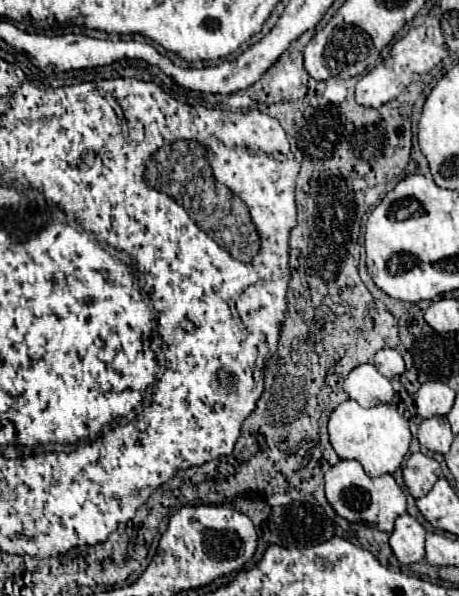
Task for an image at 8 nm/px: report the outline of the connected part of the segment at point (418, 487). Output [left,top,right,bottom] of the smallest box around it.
[403,452,439,498]

